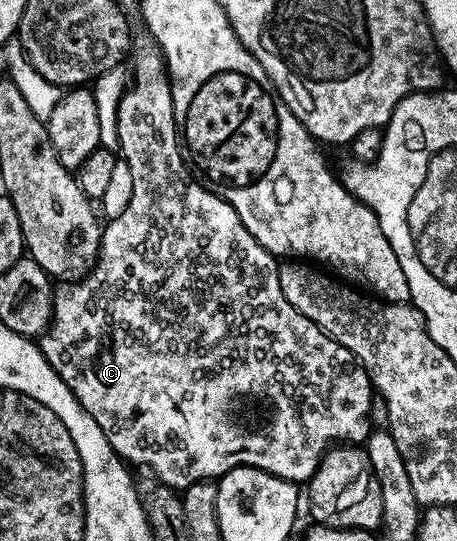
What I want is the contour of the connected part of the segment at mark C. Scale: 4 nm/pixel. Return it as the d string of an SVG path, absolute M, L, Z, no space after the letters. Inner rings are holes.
M142 34L138 40L136 37L132 41L132 60L131 83L122 95L117 111L117 148L120 159L131 166L131 202L127 210L119 214L119 218L104 225L101 250L89 275L84 280L62 283L54 291L53 320L44 336L40 337L40 350L55 374L59 374L71 394L75 394L83 410L95 418L113 451L130 465L149 464L148 471L169 488L184 490L200 480L216 481L226 476L232 468L258 468L284 480L308 482L315 474L321 457L338 442L357 446L368 441L371 431L369 411L371 398L375 395L373 381L354 360L351 350L331 339L318 324L311 322L311 318L299 314L299 310L295 310L295 306L283 298L283 286L279 286L277 273L278 257L255 242L247 226L243 226L239 214L235 214L235 210L223 197L216 196L204 183L196 184L189 177L190 169L183 155L183 145L177 135L177 123L173 117L173 95L165 57L152 36Z

